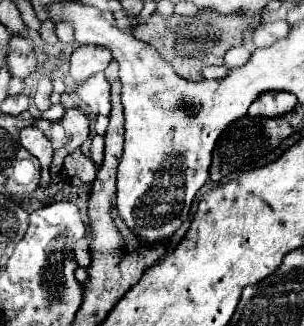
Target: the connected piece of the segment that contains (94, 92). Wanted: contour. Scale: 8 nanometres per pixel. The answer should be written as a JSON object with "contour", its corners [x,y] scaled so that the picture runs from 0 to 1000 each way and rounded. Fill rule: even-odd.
{"contour":[[[319,224],[313,236],[293,236],[253,267],[253,291],[293,334],[319,353],[359,353],[365,347],[365,310],[359,310],[359,255],[339,224]]]}

